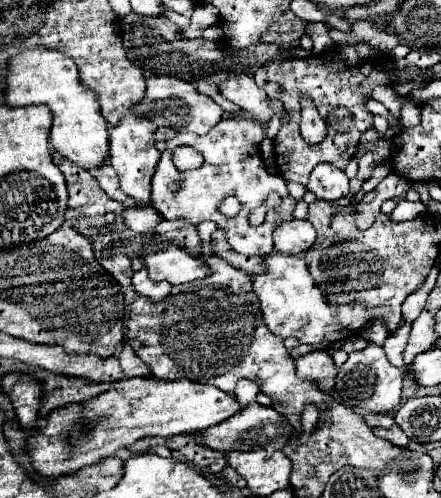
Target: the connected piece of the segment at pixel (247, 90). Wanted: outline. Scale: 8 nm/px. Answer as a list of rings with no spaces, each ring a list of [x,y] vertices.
[[[244,73],[242,75],[232,75],[230,81],[220,85],[220,91],[226,99],[240,105],[244,111],[252,113],[254,119],[260,121],[260,123],[268,123],[274,117],[274,111],[268,103],[268,97],[266,97],[264,89],[260,89],[254,83],[254,79],[244,75]]]

